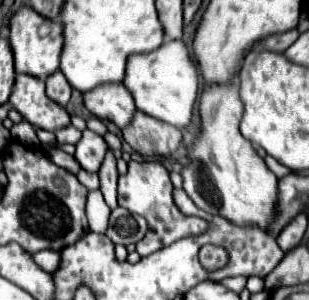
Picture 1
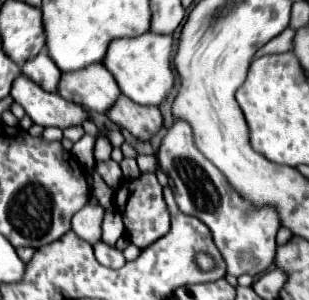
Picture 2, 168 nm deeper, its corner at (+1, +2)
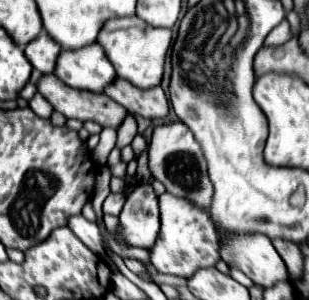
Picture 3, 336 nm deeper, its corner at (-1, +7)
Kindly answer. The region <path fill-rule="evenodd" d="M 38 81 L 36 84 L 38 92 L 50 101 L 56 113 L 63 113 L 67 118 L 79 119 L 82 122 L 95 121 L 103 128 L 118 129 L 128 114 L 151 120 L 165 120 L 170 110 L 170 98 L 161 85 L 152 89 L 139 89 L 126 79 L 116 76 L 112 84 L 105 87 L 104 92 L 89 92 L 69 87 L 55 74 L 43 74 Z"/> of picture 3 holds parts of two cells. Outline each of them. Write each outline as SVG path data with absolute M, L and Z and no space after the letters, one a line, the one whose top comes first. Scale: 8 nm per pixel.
M43 74L36 84L37 90L53 105L56 113L82 122L99 124L103 128L118 129L128 116L127 109L113 102L105 92L89 92L69 87L55 74Z
M116 76L112 84L105 87L104 92L113 102L127 109L128 114L136 117L161 121L167 118L170 110L170 98L161 85L152 89L139 89L126 79Z

